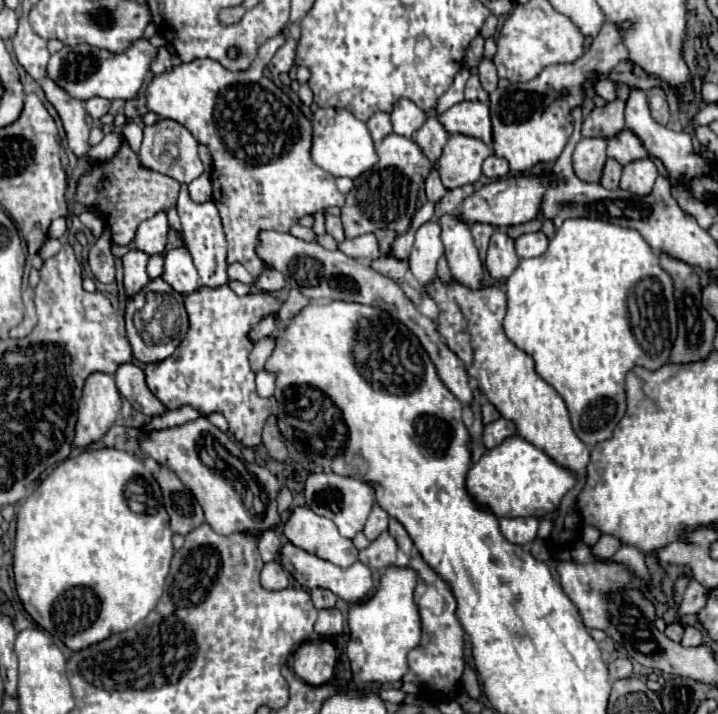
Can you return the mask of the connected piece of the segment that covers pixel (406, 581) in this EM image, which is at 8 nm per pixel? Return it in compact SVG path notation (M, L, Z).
M386 568L376 594L360 604L354 604L348 614L350 640L348 640L348 660L352 668L352 678L356 684L392 684L398 682L406 670L406 654L418 646L420 640L420 616L414 604L416 572L412 568Z

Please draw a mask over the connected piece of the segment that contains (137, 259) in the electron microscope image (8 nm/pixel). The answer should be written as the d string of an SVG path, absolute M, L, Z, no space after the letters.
M130 250L122 258L122 262L124 262L124 290L126 290L126 296L132 298L148 284L148 276L146 276L148 256L144 252Z

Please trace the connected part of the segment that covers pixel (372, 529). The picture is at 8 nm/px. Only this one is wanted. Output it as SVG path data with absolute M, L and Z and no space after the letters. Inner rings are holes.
M374 504L372 512L370 512L368 520L366 520L366 526L364 526L364 534L366 534L368 540L374 540L386 528L388 528L388 514L378 504Z

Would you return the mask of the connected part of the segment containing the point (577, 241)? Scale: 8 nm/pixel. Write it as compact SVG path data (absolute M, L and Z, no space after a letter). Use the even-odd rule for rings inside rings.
M570 218L556 230L546 254L518 264L504 290L508 298L506 336L532 356L538 376L564 398L576 436L588 446L608 440L626 412L626 374L636 366L646 370L664 366L676 338L674 280L660 266L654 250L636 230L590 218Z

